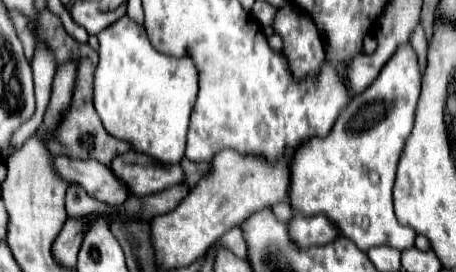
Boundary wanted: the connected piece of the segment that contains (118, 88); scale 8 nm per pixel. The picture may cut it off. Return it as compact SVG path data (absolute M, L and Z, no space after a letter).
M129 16L119 18L113 26L99 34L99 64L95 70L95 110L99 112L105 128L133 144L137 152L145 152L159 162L179 162L185 152L185 134L189 126L189 114L197 98L197 72L191 58L173 58L157 52L143 26L133 22Z

